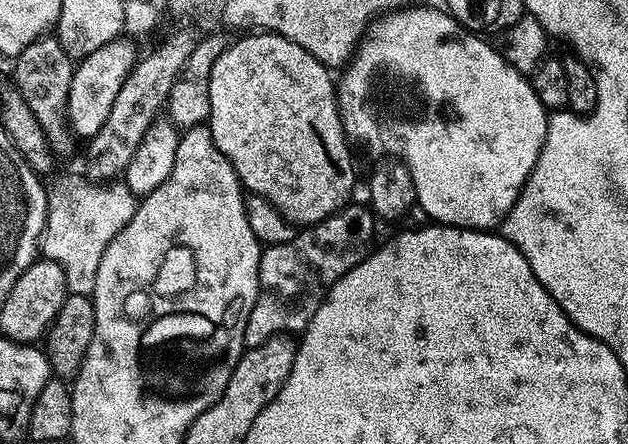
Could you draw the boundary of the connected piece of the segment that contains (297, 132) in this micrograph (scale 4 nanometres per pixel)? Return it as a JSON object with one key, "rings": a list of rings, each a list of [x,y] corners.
{"rings":[[[251,33],[244,39],[228,42],[224,52],[217,58],[216,64],[212,67],[212,75],[209,77],[209,109],[211,110],[209,126],[211,129],[211,139],[217,145],[217,149],[233,165],[237,173],[239,182],[252,195],[259,195],[262,199],[268,199],[284,219],[295,225],[310,225],[319,223],[323,219],[328,219],[335,211],[340,211],[343,207],[348,206],[351,198],[351,190],[357,181],[355,167],[351,164],[351,151],[347,134],[343,132],[343,122],[339,116],[339,101],[337,98],[337,83],[333,78],[332,72],[313,53],[301,49],[293,41],[274,33]]]}

